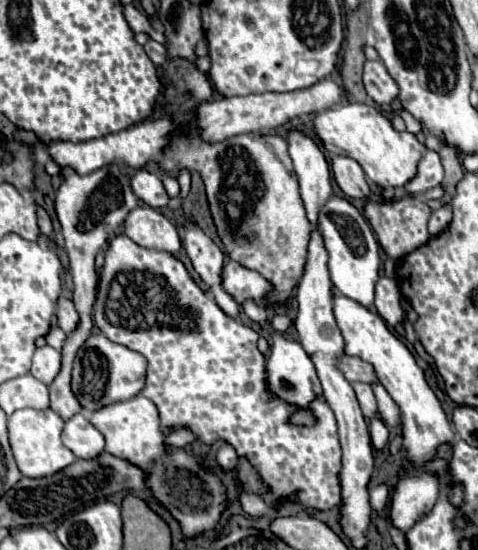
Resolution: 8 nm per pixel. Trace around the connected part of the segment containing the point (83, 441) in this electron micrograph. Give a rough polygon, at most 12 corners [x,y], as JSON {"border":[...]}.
{"border":[[85,415],[65,421],[63,445],[77,459],[105,451],[103,435]]}

